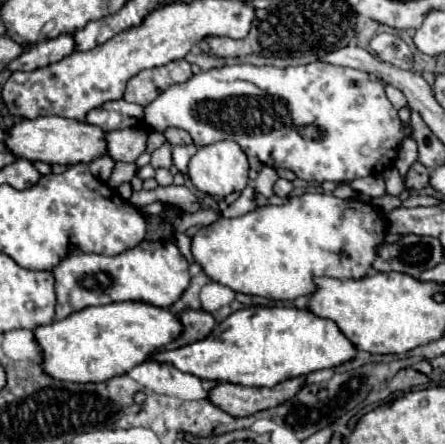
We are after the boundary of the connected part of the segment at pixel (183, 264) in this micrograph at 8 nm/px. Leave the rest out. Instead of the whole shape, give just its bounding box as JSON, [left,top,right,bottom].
[51,240,189,320]

